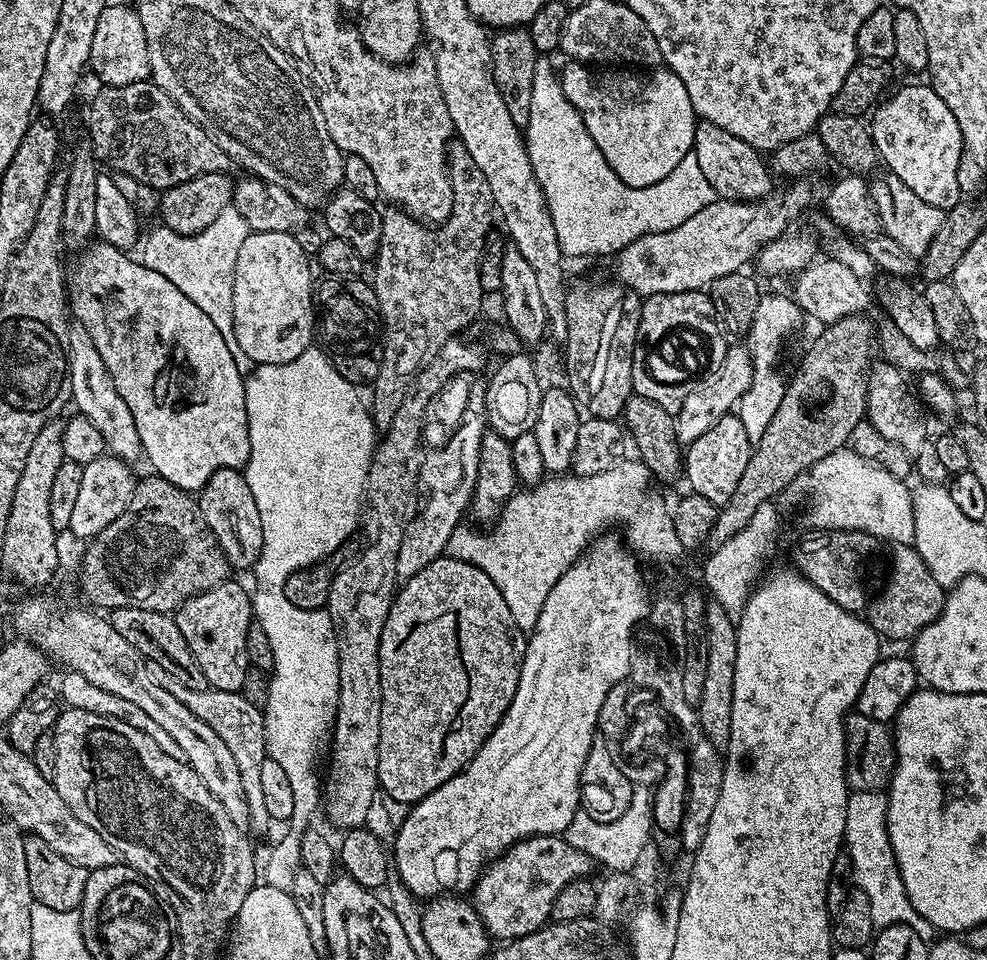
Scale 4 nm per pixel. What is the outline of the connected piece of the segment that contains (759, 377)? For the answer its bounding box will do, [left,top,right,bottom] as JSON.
[736,292,804,446]

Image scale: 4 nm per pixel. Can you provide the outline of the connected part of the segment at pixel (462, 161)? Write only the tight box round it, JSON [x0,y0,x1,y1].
[370,142,494,430]

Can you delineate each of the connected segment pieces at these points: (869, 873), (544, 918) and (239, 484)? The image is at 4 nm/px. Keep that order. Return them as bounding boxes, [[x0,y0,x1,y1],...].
[[844,791,937,942],[470,835,594,942],[198,468,262,569]]

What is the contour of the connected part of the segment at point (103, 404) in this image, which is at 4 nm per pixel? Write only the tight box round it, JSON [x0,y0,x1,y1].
[68,321,143,464]

